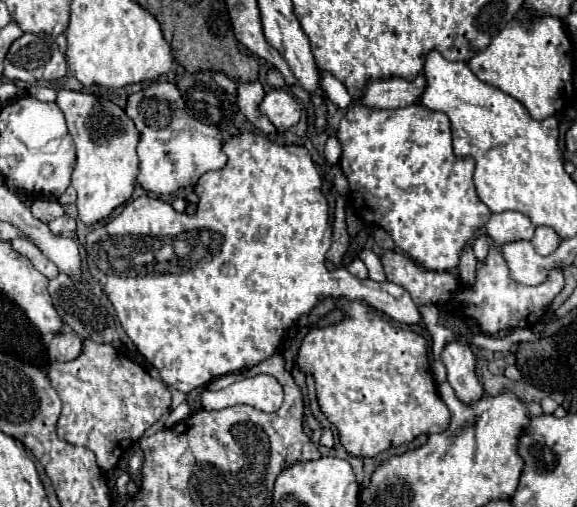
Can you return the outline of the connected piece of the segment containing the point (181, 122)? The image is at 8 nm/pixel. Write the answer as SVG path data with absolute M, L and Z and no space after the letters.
M155 82L147 90L131 94L125 112L141 134L137 146L141 172L137 180L147 192L155 196L173 194L179 188L195 186L207 170L221 170L225 166L221 132L185 114L181 94L173 82Z

